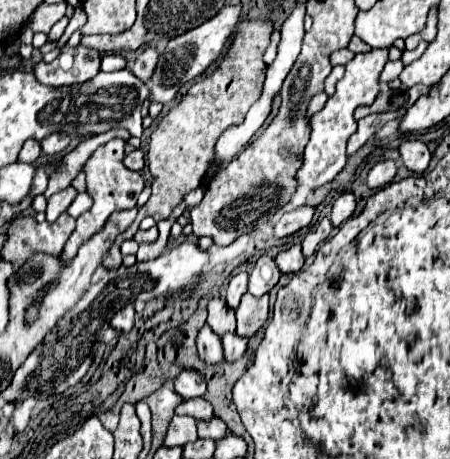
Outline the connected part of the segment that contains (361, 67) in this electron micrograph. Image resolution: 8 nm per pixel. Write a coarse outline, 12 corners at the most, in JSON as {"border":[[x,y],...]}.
{"border":[[388,49],[358,53],[310,117],[298,185],[330,183],[346,165],[358,105],[372,105]]}

